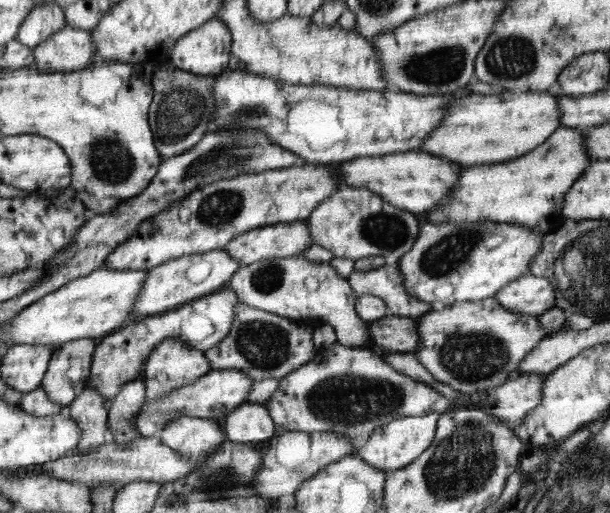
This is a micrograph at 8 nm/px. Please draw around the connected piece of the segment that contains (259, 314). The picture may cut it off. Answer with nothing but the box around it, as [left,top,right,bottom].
[205,303,318,382]

